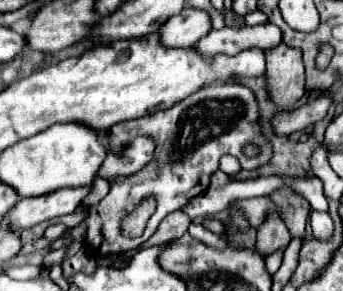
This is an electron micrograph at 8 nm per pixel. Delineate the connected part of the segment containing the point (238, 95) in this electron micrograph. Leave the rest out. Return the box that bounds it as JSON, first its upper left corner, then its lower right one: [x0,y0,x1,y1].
[85,83,273,257]

